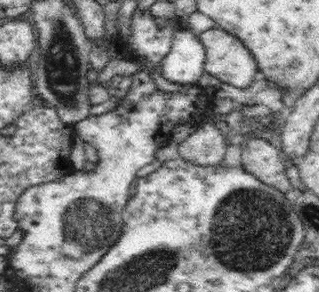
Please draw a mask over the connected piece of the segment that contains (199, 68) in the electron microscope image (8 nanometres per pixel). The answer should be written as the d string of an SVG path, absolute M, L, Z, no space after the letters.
M177 28L168 55L158 61L159 73L170 85L192 86L202 78L204 59L205 54L198 37L190 31Z

